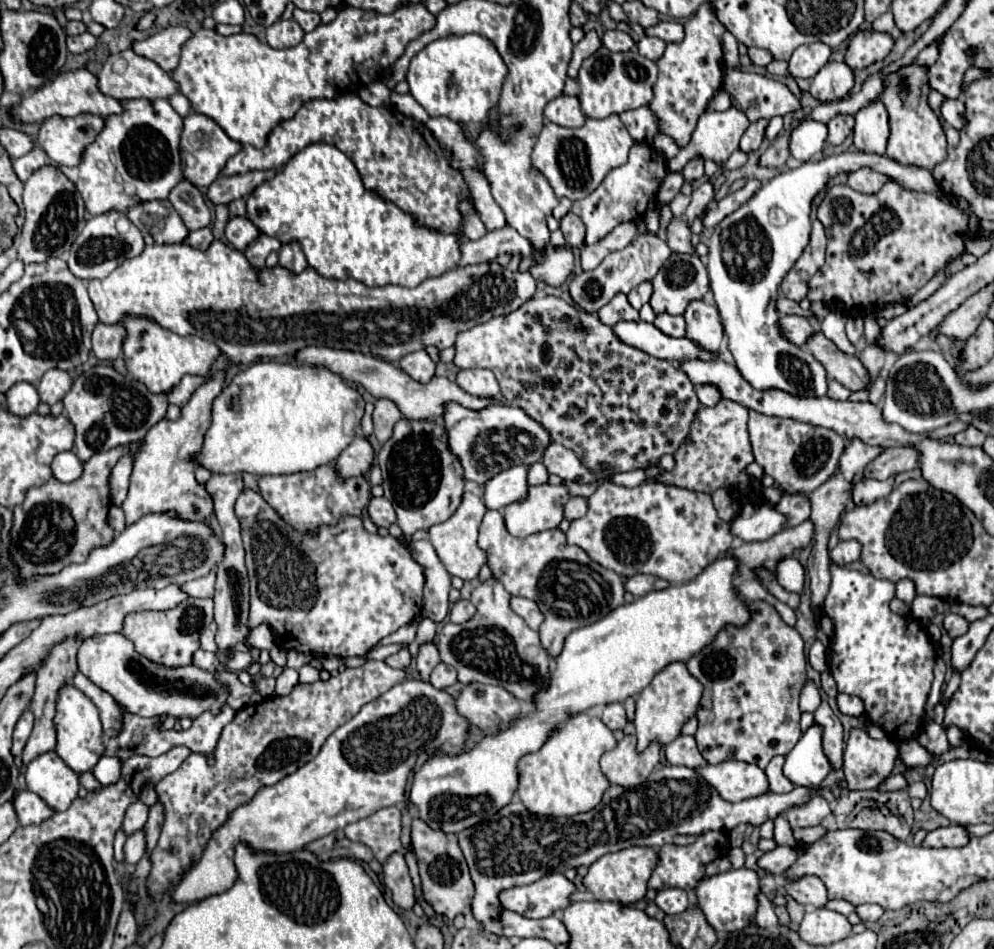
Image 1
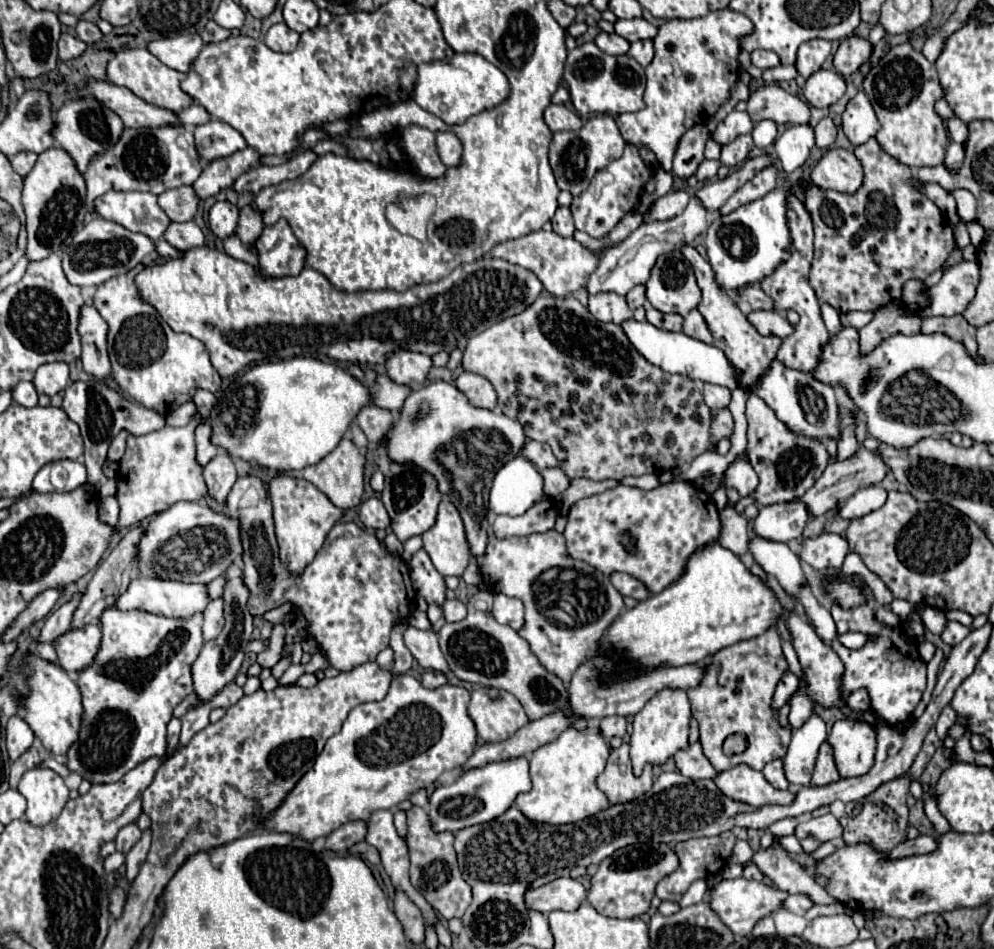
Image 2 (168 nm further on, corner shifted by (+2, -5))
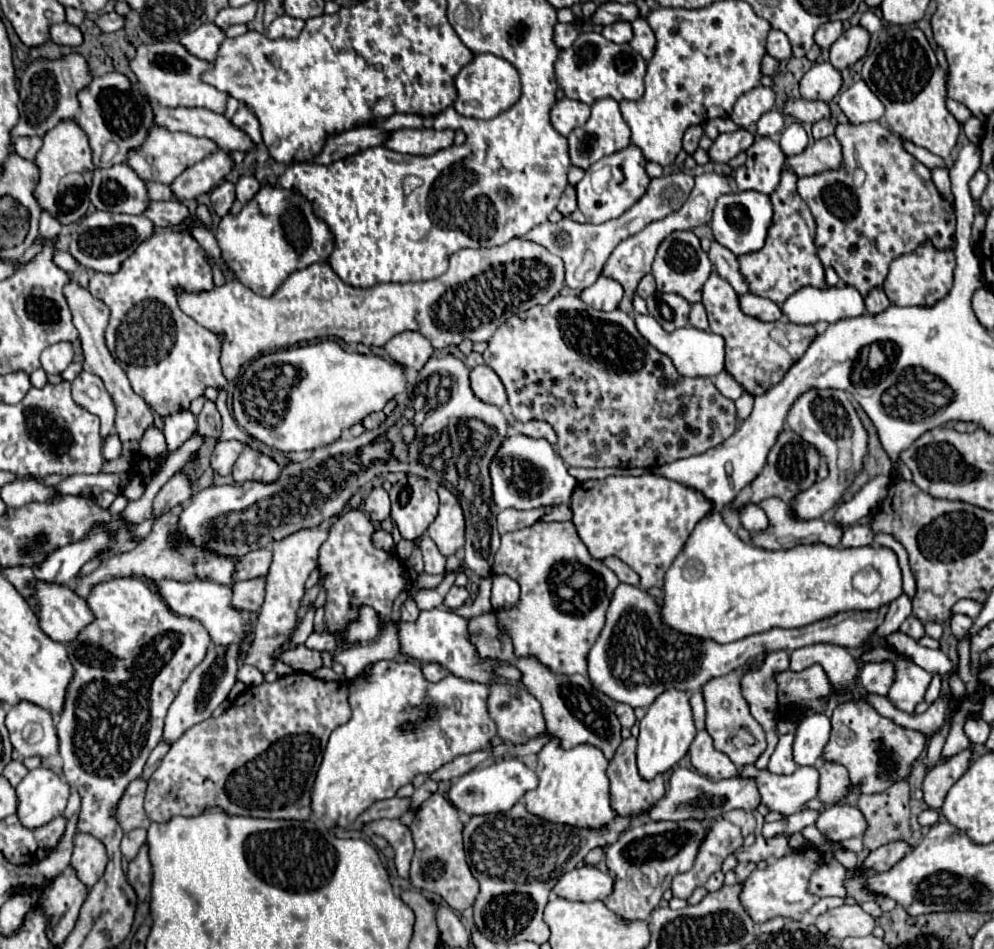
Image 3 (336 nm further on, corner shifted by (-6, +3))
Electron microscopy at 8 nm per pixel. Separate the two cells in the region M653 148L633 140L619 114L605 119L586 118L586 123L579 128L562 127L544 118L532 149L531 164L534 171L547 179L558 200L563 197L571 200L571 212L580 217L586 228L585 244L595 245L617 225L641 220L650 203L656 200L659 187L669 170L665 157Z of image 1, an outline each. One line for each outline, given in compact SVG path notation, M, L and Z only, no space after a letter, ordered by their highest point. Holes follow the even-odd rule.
M619 114L605 119L586 118L579 128L562 127L544 118L532 149L531 164L534 171L547 179L558 200L565 197L575 202L591 195L611 169L627 163L635 143Z
M636 142L630 149L627 163L611 169L591 195L572 202L571 212L580 217L586 228L586 245L595 245L617 225L638 221L645 216L650 203L656 200L659 187L669 172L665 157L653 148Z

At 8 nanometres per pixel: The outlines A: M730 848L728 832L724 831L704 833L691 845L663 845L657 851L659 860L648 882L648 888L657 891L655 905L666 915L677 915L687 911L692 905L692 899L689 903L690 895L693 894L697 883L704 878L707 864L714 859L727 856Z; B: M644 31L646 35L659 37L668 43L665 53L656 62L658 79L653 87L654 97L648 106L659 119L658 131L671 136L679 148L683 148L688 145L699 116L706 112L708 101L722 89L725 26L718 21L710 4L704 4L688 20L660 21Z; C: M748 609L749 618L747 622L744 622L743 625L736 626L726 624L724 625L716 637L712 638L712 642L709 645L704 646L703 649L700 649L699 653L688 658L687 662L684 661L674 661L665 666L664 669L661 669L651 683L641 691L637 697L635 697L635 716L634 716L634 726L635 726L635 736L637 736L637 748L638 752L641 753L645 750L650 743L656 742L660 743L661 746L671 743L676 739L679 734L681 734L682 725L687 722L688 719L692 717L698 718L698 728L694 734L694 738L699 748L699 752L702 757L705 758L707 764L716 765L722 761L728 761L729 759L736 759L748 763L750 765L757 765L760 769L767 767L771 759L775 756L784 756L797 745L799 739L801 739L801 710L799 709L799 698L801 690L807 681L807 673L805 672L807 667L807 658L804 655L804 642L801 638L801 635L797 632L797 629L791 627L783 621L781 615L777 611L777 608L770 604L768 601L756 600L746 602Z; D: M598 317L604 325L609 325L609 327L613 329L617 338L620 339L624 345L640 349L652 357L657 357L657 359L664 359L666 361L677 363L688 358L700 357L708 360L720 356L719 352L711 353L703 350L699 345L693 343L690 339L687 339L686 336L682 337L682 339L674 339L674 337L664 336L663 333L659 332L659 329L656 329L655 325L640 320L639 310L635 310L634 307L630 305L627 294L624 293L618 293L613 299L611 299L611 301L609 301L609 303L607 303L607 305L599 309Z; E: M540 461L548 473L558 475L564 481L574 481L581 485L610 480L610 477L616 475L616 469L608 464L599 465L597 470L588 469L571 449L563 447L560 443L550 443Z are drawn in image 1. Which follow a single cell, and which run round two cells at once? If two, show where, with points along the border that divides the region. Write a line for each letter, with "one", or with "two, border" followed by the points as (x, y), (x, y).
A: two, border (657, 891), (666, 886), (678, 886), (689, 895)
B: two, border (683, 21), (684, 36), (682, 39), (678, 42), (668, 43)
C: two, border (686, 662), (686, 668), (701, 683), (703, 688), (695, 711), (696, 716)
D: two, border (640, 320), (620, 320), (612, 328)
E: one

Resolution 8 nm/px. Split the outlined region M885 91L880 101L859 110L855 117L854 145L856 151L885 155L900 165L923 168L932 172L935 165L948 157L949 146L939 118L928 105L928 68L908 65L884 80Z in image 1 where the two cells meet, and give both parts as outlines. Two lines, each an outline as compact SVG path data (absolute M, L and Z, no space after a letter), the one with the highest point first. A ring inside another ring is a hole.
M918 64L908 65L899 72L892 73L884 80L885 91L881 94L881 103L887 108L891 133L887 142L885 156L900 165L923 168L932 172L935 165L948 157L949 146L939 118L928 105L928 68Z
M881 100L863 107L854 117L853 139L856 151L873 155L885 154L891 128L887 108Z

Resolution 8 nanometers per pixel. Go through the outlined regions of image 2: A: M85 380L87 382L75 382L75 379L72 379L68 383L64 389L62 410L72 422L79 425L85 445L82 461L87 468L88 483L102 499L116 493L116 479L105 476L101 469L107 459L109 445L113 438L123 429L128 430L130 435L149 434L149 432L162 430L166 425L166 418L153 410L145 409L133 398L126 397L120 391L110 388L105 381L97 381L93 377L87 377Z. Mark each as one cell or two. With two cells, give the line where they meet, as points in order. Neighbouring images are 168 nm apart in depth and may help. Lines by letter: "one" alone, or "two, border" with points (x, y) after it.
A: one

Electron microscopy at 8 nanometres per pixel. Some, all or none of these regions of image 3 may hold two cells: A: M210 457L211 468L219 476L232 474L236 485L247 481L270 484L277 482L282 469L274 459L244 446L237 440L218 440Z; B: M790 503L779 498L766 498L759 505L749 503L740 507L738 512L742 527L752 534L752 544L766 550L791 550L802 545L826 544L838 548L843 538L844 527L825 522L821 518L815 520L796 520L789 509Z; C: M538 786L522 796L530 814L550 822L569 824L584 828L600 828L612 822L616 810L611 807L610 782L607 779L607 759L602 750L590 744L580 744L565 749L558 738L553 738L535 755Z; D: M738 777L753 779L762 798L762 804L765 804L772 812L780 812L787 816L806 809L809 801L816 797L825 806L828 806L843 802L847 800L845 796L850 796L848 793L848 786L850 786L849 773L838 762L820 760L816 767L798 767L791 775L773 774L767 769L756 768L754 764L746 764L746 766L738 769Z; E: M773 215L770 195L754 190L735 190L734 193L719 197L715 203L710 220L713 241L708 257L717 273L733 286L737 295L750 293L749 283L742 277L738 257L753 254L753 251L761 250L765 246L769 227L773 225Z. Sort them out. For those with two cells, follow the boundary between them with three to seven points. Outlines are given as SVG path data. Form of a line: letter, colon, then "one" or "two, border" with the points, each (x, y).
A: two, border (244, 446), (232, 466), (232, 473)
B: two, border (759, 505), (769, 521), (769, 526), (767, 529), (756, 531), (752, 534)
C: one
D: two, border (817, 766), (817, 781), (818, 796)
E: two, border (713, 240), (726, 247), (738, 256)

